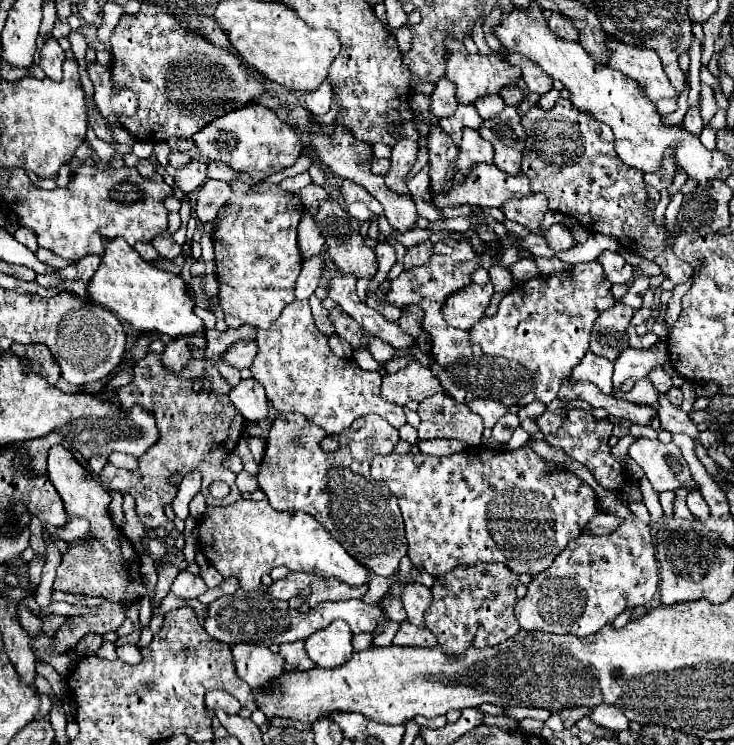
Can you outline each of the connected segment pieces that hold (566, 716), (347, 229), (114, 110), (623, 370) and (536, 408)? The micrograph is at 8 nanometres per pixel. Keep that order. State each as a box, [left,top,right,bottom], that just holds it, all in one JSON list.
[[558,706,593,729],[315,198,377,278],[87,62,137,126],[613,340,669,390],[517,400,547,421]]

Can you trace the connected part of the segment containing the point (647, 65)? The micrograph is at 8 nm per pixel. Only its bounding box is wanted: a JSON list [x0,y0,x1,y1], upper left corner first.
[607,40,677,100]

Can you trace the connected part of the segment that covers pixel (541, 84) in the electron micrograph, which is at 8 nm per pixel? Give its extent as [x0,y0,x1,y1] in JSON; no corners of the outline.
[505,54,553,94]

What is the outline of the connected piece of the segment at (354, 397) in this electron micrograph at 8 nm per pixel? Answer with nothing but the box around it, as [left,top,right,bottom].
[251,300,407,436]

